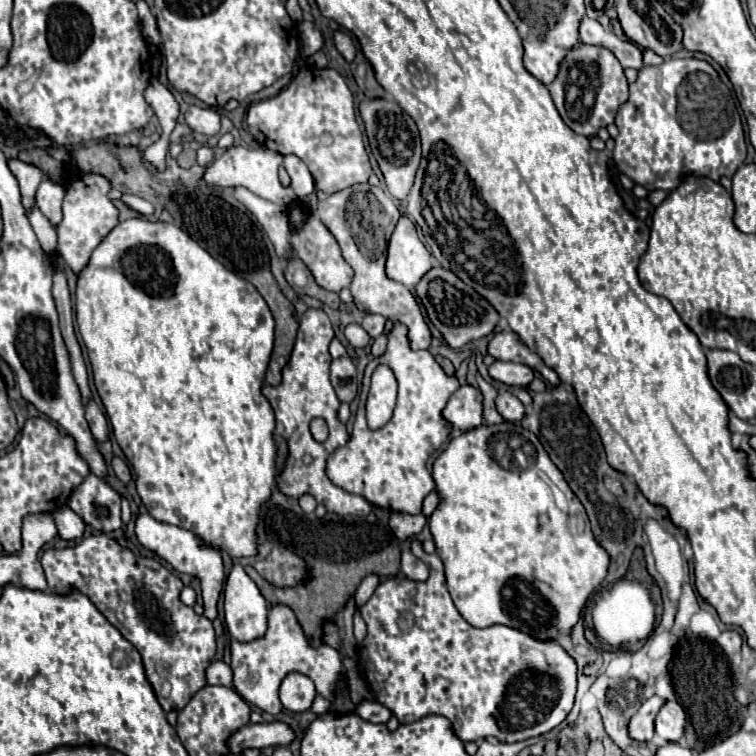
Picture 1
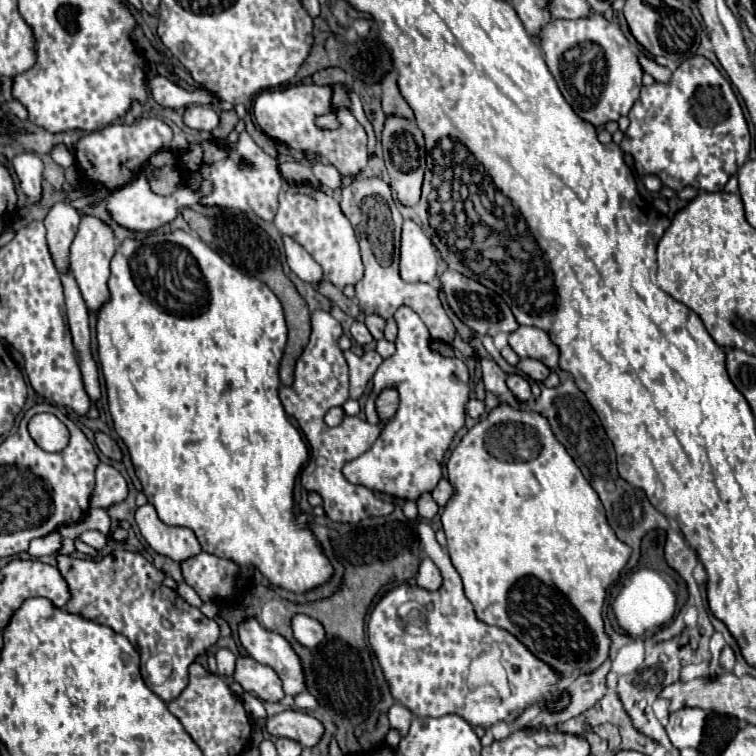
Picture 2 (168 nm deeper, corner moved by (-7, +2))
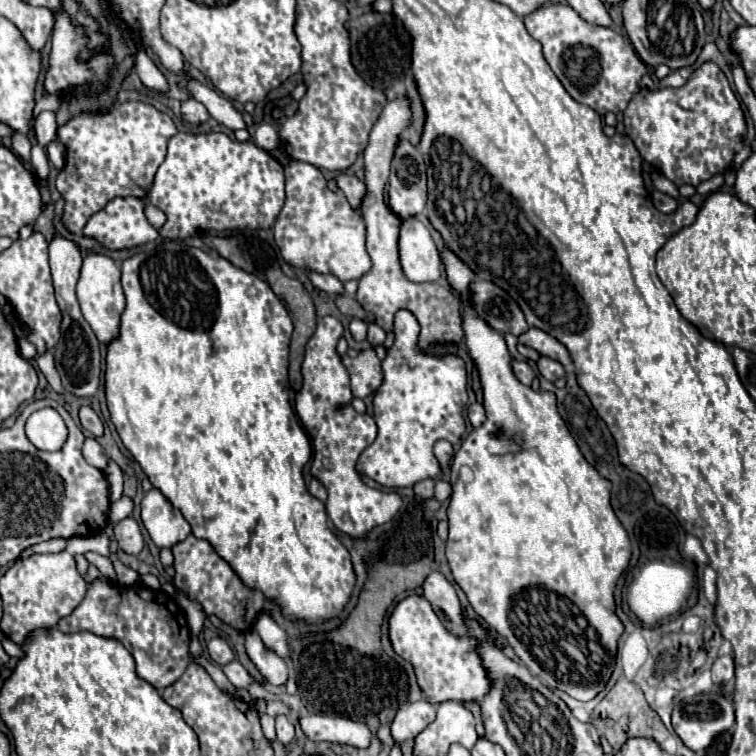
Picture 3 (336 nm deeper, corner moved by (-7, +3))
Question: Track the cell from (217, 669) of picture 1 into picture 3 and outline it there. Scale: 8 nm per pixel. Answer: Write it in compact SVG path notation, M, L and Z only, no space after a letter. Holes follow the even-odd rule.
M211 639L209 643L207 643L207 653L209 653L209 657L219 665L219 667L223 667L223 665L227 665L229 661L233 661L235 659L235 653L233 653L233 649L227 645L227 641L225 639Z

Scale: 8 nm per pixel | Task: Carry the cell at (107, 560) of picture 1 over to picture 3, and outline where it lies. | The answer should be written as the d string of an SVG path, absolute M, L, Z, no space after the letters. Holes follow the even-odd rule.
M97 579L89 585L81 605L57 623L63 633L89 631L101 637L111 637L123 643L135 659L135 671L141 679L151 683L157 691L163 691L169 683L177 681L189 665L189 627L181 609L165 597L161 591L145 587L121 587L105 579Z

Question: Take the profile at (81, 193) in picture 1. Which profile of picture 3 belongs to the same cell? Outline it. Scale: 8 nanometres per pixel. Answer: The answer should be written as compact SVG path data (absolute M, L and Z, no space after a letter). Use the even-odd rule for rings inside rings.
M89 253L83 259L81 277L77 283L77 299L79 299L85 321L91 325L93 333L103 345L109 345L113 339L119 337L119 319L125 309L125 295L121 287L121 269L111 257Z

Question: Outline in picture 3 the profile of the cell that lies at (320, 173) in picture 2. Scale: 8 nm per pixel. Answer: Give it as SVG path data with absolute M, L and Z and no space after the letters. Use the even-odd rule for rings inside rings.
M341 175L337 177L337 185L341 187L341 191L345 193L349 205L355 209L355 211L361 211L361 203L367 195L367 187L361 179L357 179L355 175Z

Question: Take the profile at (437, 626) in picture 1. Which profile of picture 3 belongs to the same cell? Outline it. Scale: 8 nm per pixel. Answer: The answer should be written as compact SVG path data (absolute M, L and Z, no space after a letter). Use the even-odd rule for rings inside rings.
M411 595L403 599L391 619L389 619L389 637L393 643L393 649L403 659L411 661L417 671L419 687L425 693L425 699L431 703L441 701L481 701L481 695L489 691L489 677L485 675L485 669L481 667L481 659L475 651L479 641L489 641L489 635L481 629L481 625L473 619L467 619L469 635L457 639L455 635L449 635L445 627L441 627L437 615L429 607L429 601L421 595Z

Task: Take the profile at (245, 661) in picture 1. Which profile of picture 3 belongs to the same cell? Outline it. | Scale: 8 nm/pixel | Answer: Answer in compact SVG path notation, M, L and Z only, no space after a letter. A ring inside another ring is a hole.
M237 659L231 661L231 663L227 663L227 665L223 667L223 673L227 675L227 679L229 679L235 687L241 687L241 689L247 689L249 683L253 681L253 677L247 673L247 669L245 669Z

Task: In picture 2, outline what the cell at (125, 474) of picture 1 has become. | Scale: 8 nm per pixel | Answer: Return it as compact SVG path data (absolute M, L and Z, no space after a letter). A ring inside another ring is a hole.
M95 432L95 442L97 442L99 450L101 450L107 458L111 458L111 460L115 460L115 462L121 462L121 460L123 460L123 452L121 452L121 448L119 448L117 442L115 442L113 438L109 438L107 434L103 434L103 432Z

